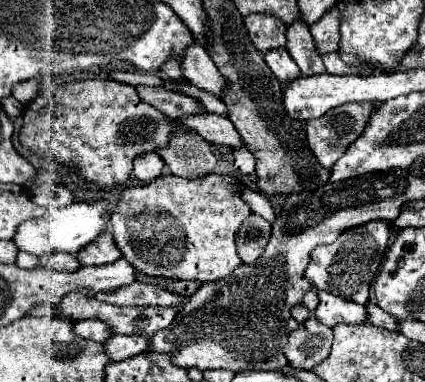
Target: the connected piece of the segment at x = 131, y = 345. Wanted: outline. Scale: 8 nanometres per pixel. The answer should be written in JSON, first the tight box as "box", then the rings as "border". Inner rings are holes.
{"box":[103,334,149,362],"border":[[[113,334],[103,346],[105,346],[105,354],[109,356],[109,360],[119,362],[119,360],[127,360],[145,352],[145,348],[149,346],[149,338]]]}

